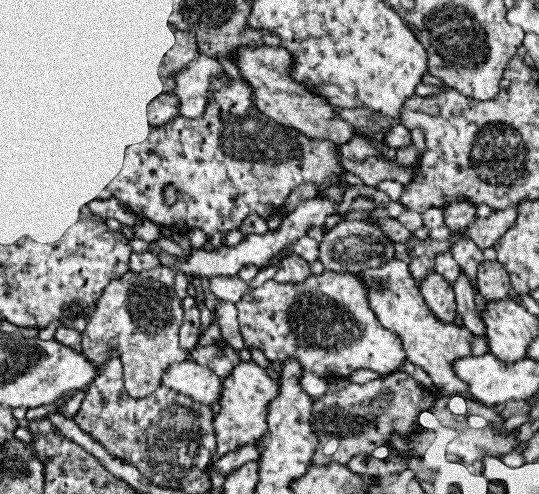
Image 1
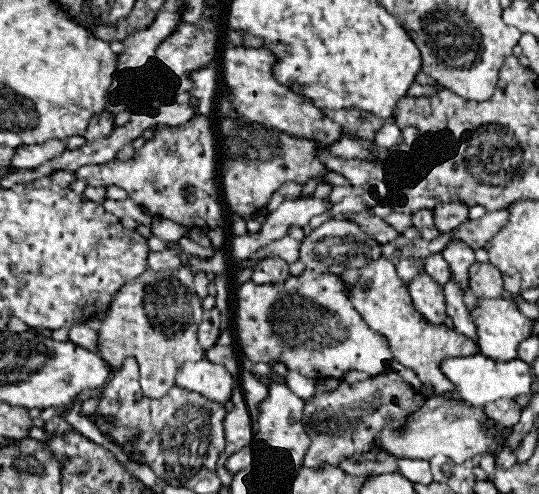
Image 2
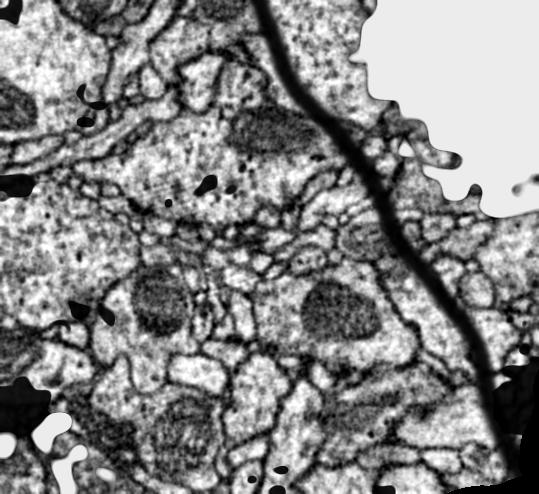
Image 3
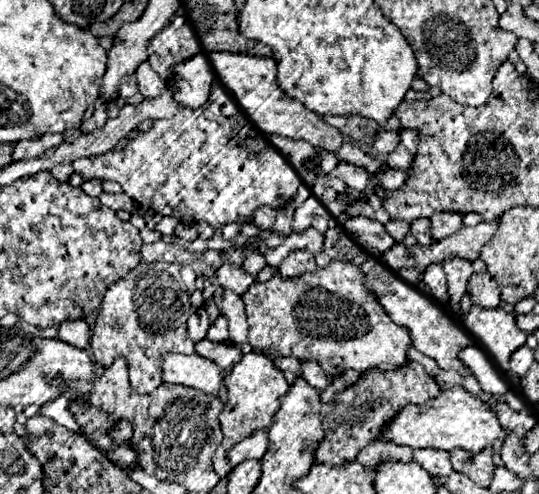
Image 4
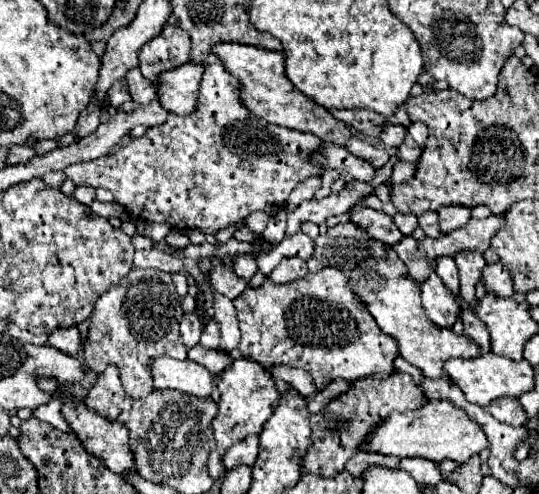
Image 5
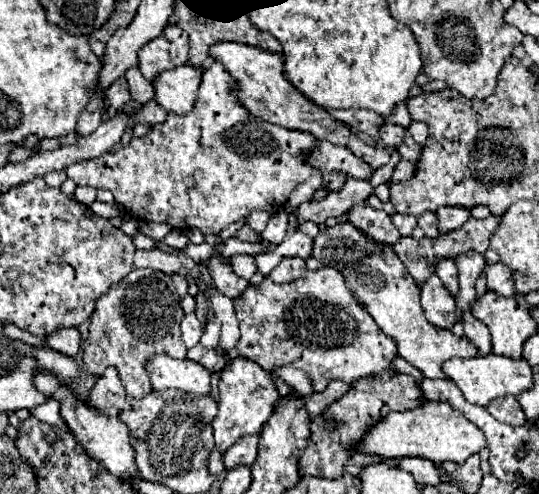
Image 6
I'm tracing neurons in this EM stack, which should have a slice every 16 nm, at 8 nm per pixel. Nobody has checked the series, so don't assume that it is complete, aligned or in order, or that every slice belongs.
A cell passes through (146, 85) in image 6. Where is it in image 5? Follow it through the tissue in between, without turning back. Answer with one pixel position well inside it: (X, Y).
(141, 92)

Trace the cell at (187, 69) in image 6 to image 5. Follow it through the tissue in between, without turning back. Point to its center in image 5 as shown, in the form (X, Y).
(179, 90)

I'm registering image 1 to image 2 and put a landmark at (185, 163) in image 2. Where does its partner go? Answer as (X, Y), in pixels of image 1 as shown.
(166, 164)

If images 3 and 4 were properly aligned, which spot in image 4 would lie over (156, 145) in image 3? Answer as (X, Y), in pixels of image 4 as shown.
(157, 142)

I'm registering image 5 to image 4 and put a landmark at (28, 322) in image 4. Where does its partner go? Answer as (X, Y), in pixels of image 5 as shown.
(21, 328)

